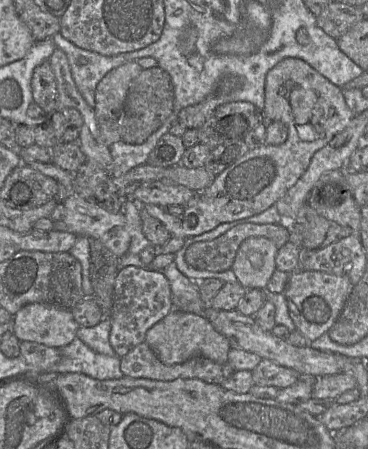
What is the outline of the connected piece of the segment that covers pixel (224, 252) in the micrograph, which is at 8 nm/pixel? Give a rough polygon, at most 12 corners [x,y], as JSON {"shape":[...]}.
{"shape":[[238,224],[192,244],[185,261],[198,270],[230,270],[241,243],[265,237],[280,248],[280,224]]}

